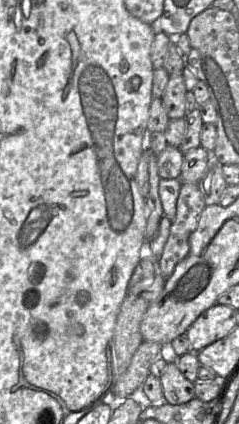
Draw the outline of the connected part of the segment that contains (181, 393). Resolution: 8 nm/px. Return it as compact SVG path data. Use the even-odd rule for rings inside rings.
M174 357L166 365L160 381L165 403L179 405L195 398L195 383L189 381L182 374L176 365Z

